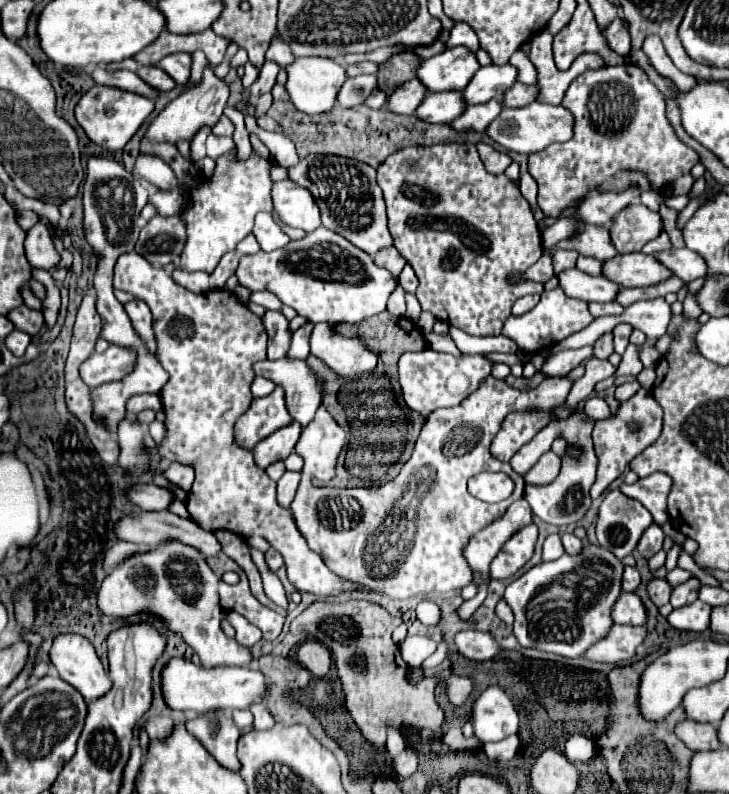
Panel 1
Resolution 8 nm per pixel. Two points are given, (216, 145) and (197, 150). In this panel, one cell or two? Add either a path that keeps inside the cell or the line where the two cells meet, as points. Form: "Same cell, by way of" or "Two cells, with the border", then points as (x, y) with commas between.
Two cells, with the border (207, 156), (205, 143), (208, 139), (208, 136), (211, 133)

